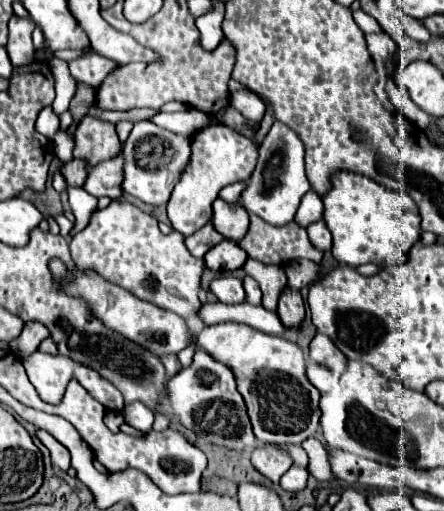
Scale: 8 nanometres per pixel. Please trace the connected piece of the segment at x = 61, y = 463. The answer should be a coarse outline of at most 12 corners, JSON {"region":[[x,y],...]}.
{"region":[[36,429],[36,437],[48,447],[52,463],[62,471],[70,467],[70,453],[50,433]]}

